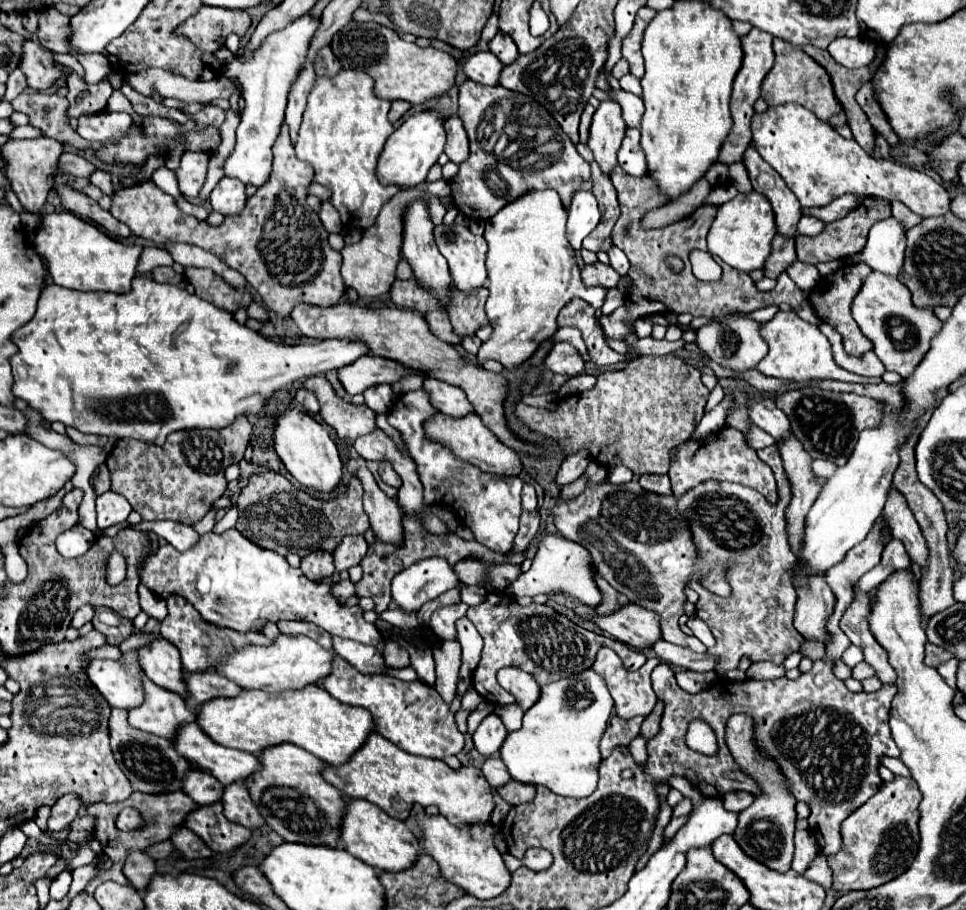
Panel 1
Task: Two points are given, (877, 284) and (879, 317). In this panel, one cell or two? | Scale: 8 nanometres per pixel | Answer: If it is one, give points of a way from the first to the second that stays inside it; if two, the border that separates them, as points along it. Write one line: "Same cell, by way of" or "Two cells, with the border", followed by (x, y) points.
Same cell, by way of (888, 307)

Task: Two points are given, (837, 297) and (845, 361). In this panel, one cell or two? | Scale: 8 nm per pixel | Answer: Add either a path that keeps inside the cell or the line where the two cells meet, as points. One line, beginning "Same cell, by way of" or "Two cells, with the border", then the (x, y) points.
Two cells, with the border (821, 322), (832, 325), (842, 336), (844, 349), (848, 355), (861, 357), (865, 353), (873, 351)

